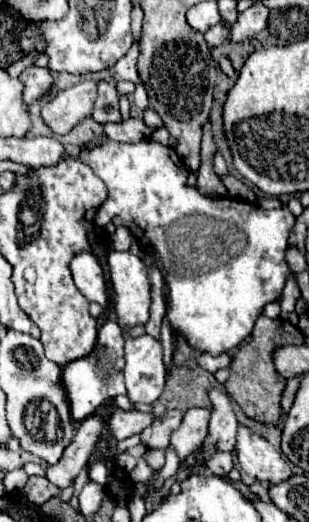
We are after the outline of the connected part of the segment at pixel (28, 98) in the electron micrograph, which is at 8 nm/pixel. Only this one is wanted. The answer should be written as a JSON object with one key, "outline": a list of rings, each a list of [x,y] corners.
{"outline":[[[36,65],[26,67],[22,71],[20,79],[26,85],[26,89],[24,89],[24,103],[26,105],[32,105],[34,101],[42,99],[50,91],[50,87],[54,85],[52,71],[48,71],[46,67],[36,67]]]}

